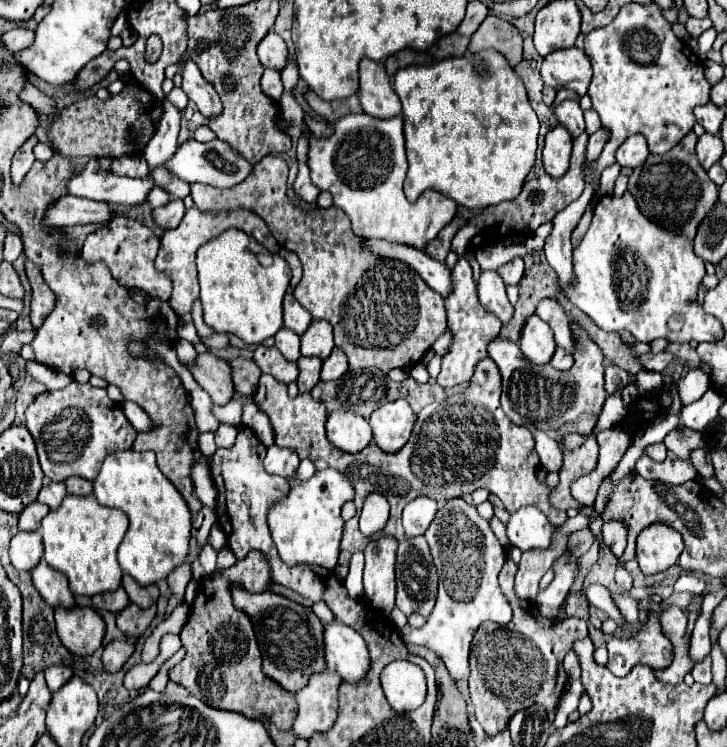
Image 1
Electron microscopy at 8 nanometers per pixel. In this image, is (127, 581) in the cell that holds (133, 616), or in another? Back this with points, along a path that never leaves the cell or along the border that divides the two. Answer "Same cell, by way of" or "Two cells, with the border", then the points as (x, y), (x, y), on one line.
Two cells, with the border (131, 602), (135, 603), (138, 607), (141, 607), (142, 609), (147, 609), (148, 607), (151, 607), (152, 605), (156, 604)

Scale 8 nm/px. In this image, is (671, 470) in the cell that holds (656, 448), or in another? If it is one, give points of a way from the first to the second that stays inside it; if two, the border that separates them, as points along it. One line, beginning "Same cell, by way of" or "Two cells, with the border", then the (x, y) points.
Two cells, with the border (645, 452), (646, 455), (648, 455), (648, 457), (651, 457), (652, 459), (654, 459), (654, 461), (657, 462), (665, 461), (668, 457)

